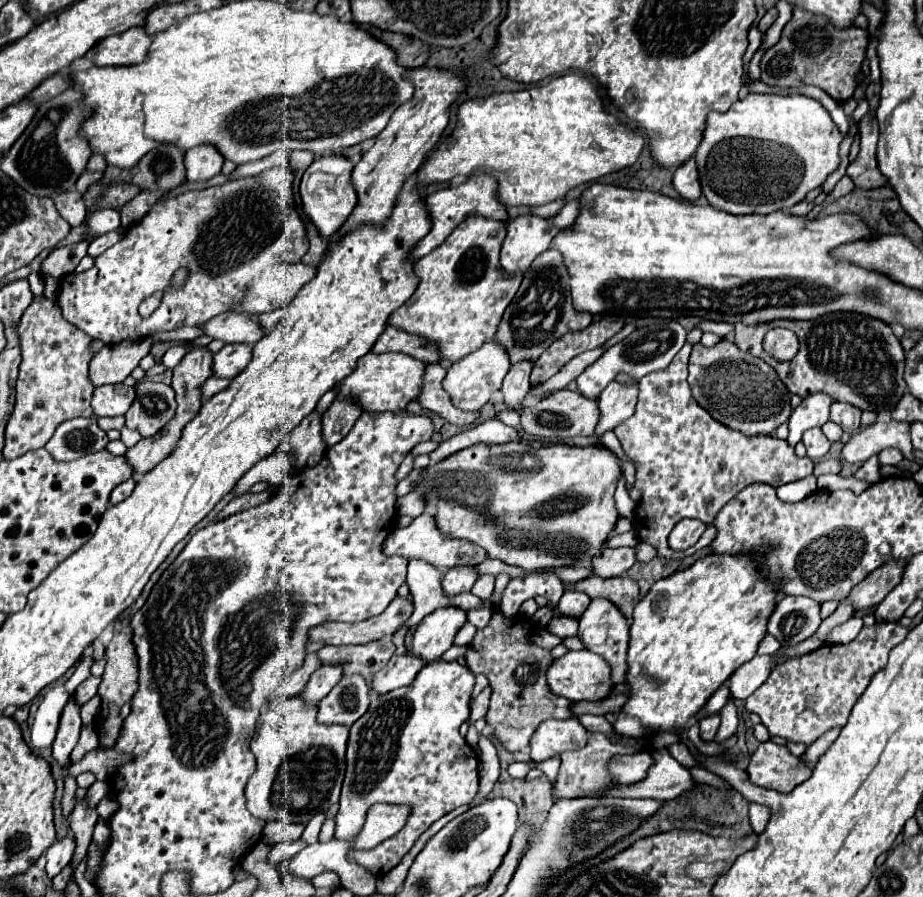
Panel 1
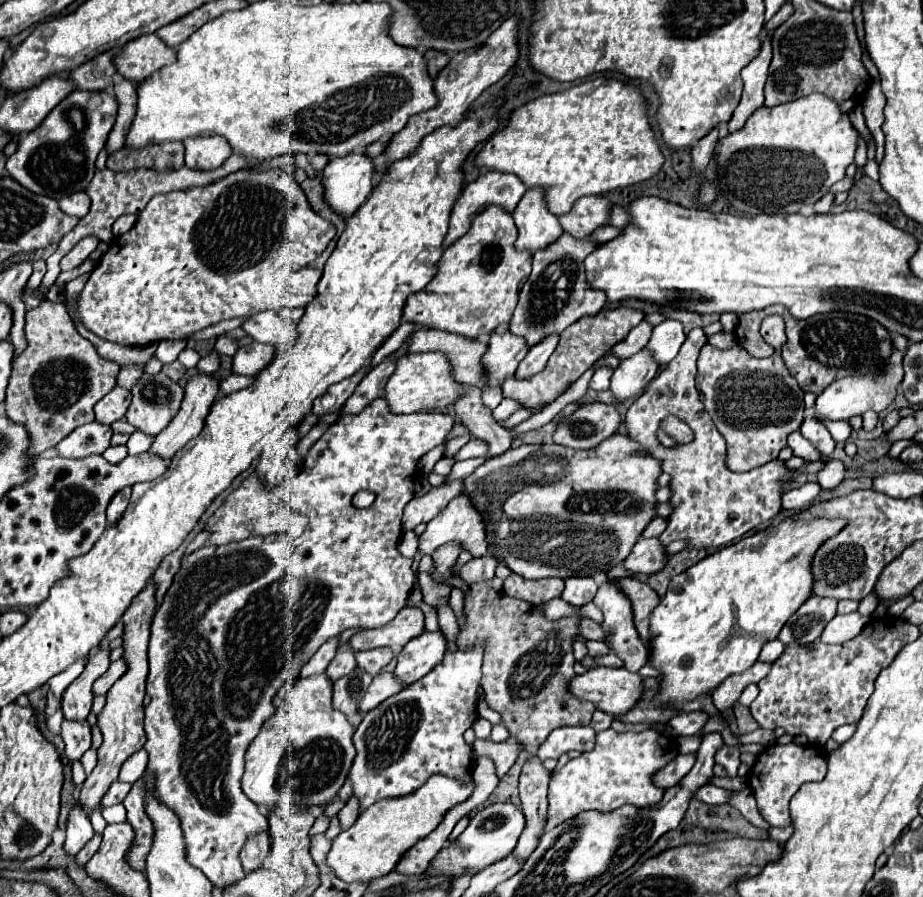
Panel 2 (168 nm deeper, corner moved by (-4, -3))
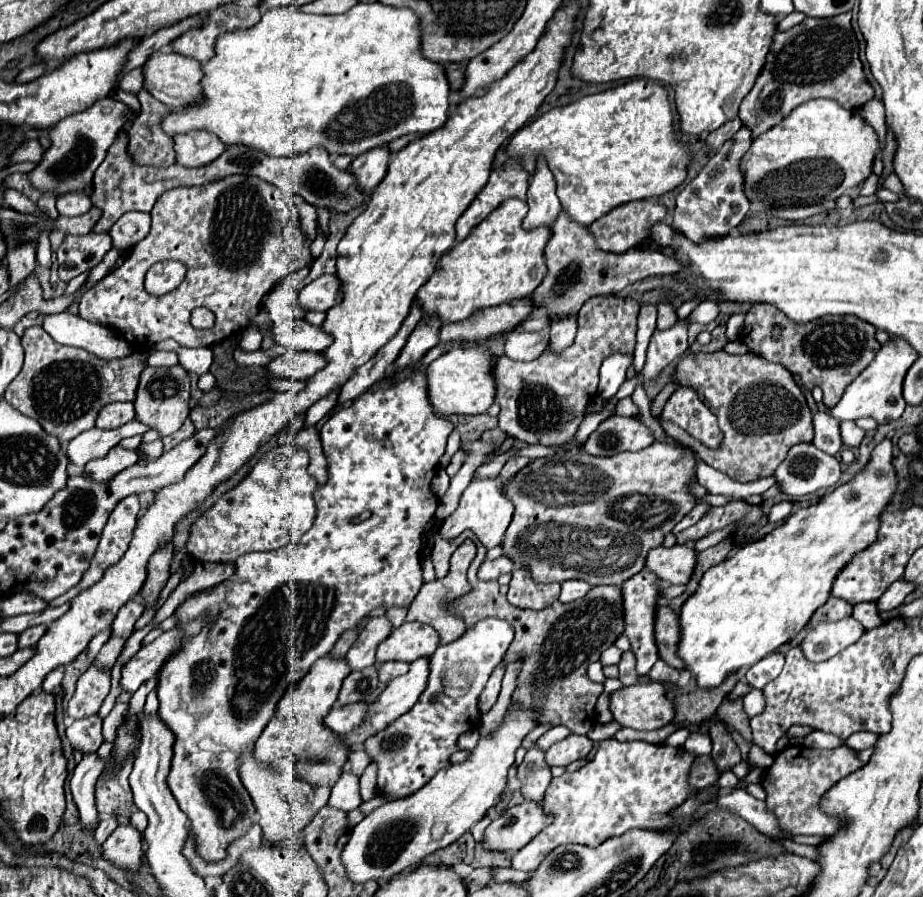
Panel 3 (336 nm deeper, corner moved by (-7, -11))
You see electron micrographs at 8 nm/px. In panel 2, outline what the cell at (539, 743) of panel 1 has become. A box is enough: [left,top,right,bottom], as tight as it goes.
[537,726,595,760]

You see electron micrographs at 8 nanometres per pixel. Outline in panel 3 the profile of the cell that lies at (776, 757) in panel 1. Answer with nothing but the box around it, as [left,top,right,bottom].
[762,746,864,836]

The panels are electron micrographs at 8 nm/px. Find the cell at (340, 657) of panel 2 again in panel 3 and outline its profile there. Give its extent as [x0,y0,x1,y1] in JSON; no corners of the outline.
[346,616,392,670]

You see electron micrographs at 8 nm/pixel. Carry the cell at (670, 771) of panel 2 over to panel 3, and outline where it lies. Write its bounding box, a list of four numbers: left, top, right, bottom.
[688,756,720,788]

